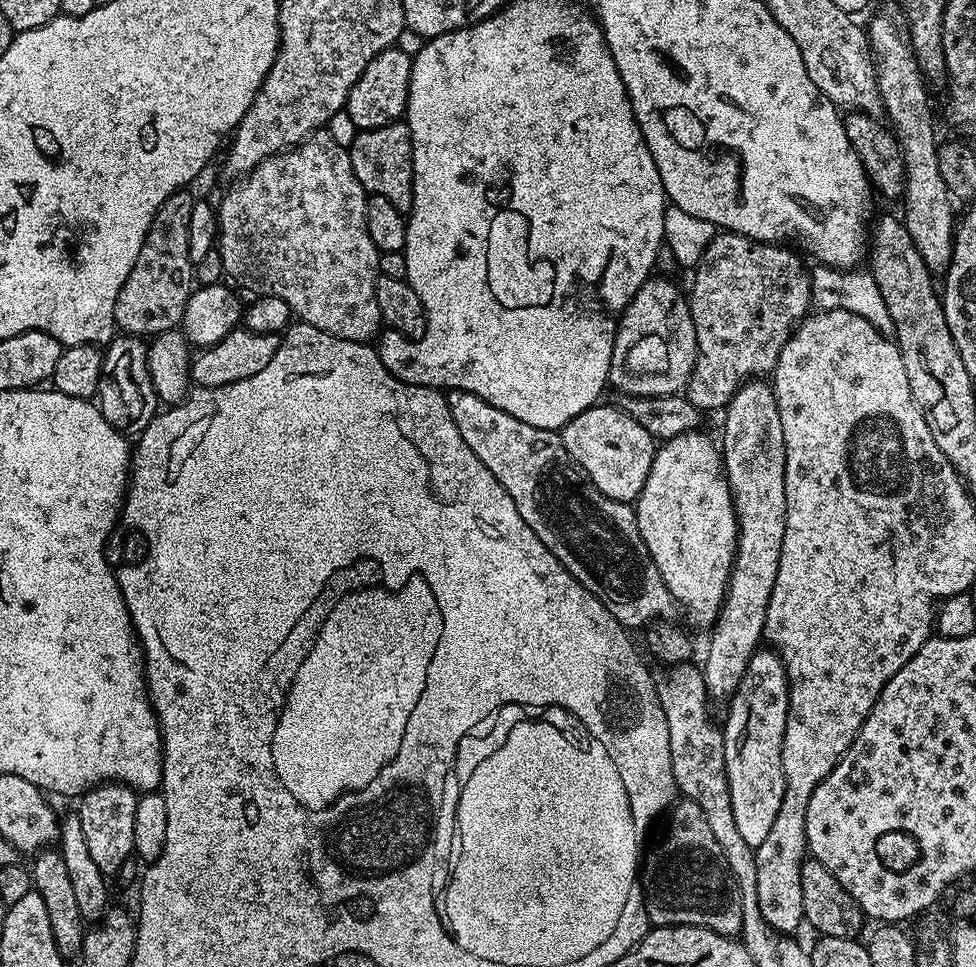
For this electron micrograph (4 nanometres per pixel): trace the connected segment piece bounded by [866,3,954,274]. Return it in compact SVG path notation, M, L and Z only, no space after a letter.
M895 3L892 4L882 5L873 14L872 21L866 24L868 45L872 47L876 81L882 94L886 118L887 121L890 120L888 122L896 141L900 143L900 153L904 159L902 221L925 266L933 274L944 274L951 264L954 199L938 172L938 139L936 140L936 124L932 121L932 104L928 101L929 85L920 63L916 60L901 9Z

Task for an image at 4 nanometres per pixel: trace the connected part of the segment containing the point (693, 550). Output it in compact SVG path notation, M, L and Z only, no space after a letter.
M703 431L683 432L678 434L678 438L670 438L663 441L657 447L656 457L650 466L650 474L646 474L646 486L642 486L640 496L634 501L636 509L636 521L638 530L642 534L642 542L646 542L646 550L652 556L654 566L658 566L658 574L662 574L662 582L666 582L666 590L670 590L673 601L677 605L684 607L684 612L688 615L688 620L692 624L697 624L705 630L711 629L715 625L720 608L724 604L724 591L728 589L728 579L732 573L732 563L736 557L736 511L732 501L732 491L728 485L728 477L724 474L724 461L721 449L708 436L703 436Z

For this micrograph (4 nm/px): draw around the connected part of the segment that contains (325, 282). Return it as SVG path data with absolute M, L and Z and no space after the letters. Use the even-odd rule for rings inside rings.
M328 130L312 133L307 140L291 150L285 150L266 158L255 170L243 177L218 203L218 249L221 252L225 273L233 276L244 288L249 288L256 296L273 296L282 298L290 306L293 317L297 321L314 326L331 336L343 340L353 340L359 344L377 339L382 328L380 310L376 301L376 280L380 277L380 251L374 246L374 238L370 238L370 230L366 230L366 206L368 193L364 191L362 182L354 178L354 166L350 166L350 154L347 147L339 144Z

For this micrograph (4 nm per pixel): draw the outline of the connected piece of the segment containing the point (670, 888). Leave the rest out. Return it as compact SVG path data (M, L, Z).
M677 799L670 812L672 825L660 848L660 856L656 852L649 856L647 853L642 864L642 897L649 925L689 924L735 937L744 921L742 898L722 854L722 846L714 839L698 802Z

